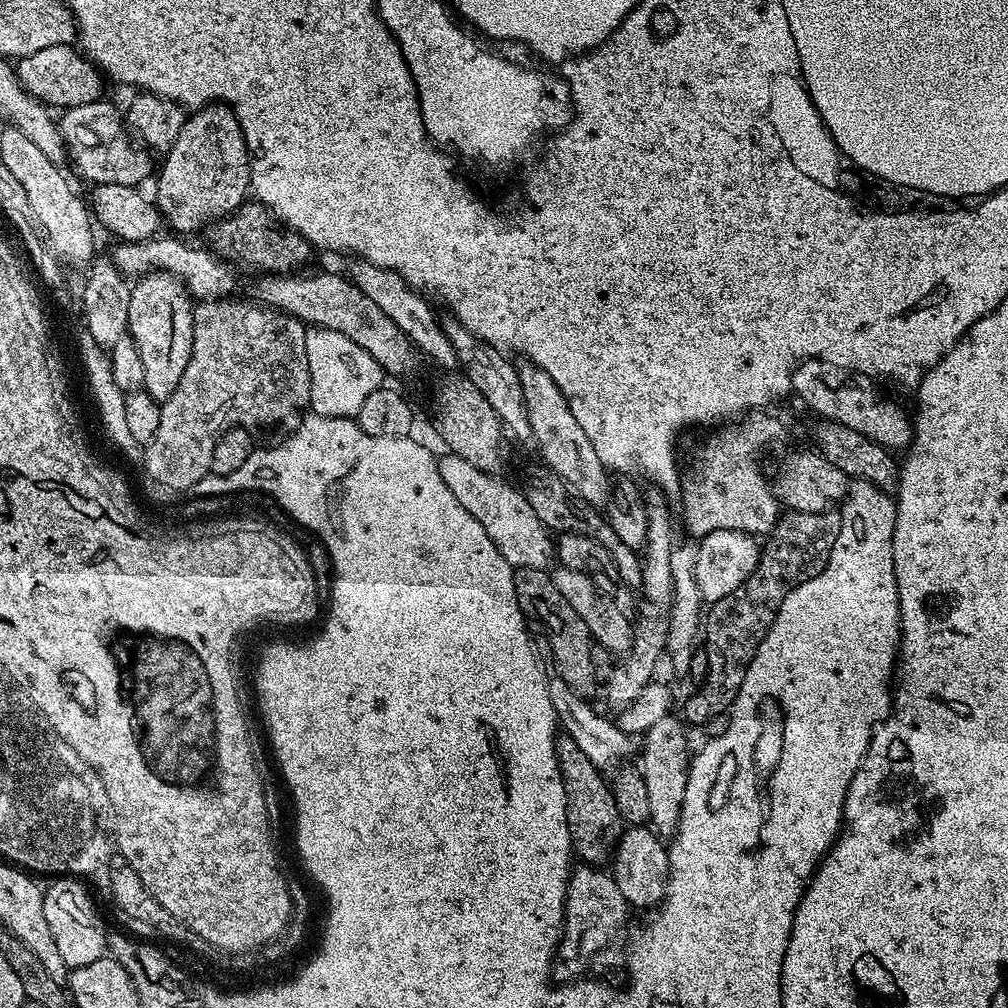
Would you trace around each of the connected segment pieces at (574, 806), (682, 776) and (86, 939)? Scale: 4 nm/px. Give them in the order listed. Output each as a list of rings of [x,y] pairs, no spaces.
[[[567,734],[557,735],[556,753],[558,754],[558,766],[562,770],[562,786],[566,790],[566,822],[570,826],[570,838],[575,855],[585,864],[607,865],[610,857],[615,853],[622,835],[620,811],[609,781],[606,779],[605,773],[596,768],[594,762],[590,762],[590,758],[586,758],[586,754],[582,754],[578,742],[574,742],[574,738],[570,738]]]
[[[675,715],[657,720],[644,733],[644,748],[642,750],[642,766],[640,773],[646,785],[646,794],[649,799],[649,823],[660,839],[670,840],[676,835],[680,824],[681,806],[685,798],[686,782],[688,781],[688,766],[690,751],[684,732],[685,725],[675,718]]]
[[[56,878],[52,885],[47,885],[44,894],[46,923],[50,926],[50,934],[54,934],[54,943],[58,945],[58,954],[62,954],[62,962],[66,962],[69,970],[90,966],[90,962],[98,962],[106,954],[109,933],[104,933],[104,920],[96,913],[96,904],[88,897],[81,881],[76,878]]]

